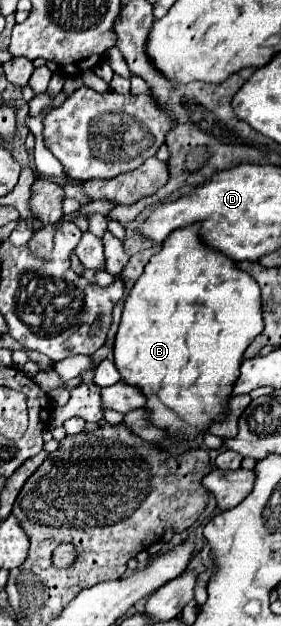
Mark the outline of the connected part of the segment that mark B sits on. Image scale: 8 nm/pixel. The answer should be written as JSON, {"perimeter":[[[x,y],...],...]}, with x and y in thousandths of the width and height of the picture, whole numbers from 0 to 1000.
{"perimeter":[[[690,356],[605,372],[470,458],[413,532],[406,580],[434,609],[491,615],[527,634],[520,653],[569,685],[605,688],[605,698],[683,701],[705,692],[726,692],[754,673],[790,669],[819,618],[833,615],[833,605],[847,605],[861,567],[932,526],[940,506],[918,452],[875,439],[875,433],[854,433],[833,414],[790,401],[747,398],[712,382],[712,356]]]}

